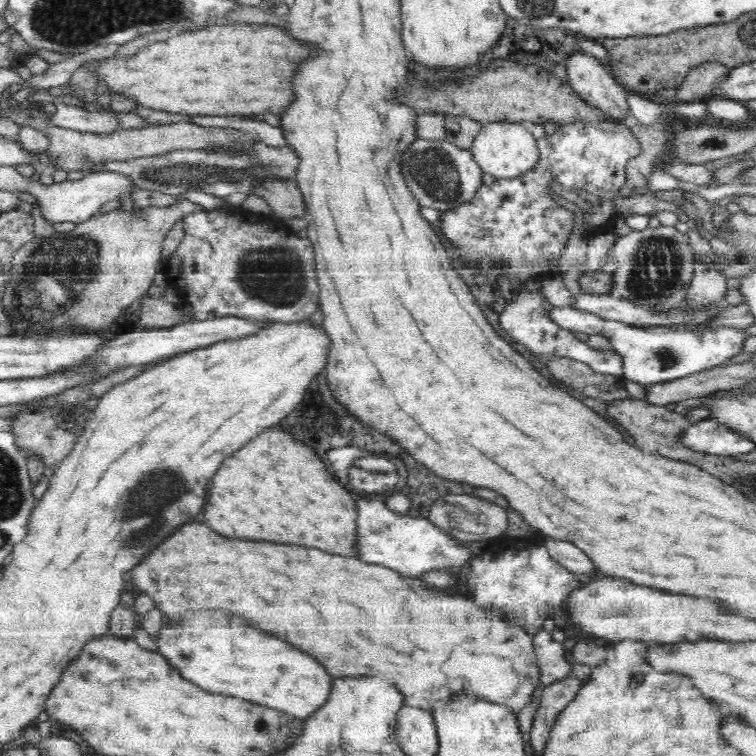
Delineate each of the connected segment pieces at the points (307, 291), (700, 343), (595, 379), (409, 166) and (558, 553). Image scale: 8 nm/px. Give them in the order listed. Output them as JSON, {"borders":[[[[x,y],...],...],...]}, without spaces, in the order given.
{"borders":[[[[220,208],[182,218],[182,240],[168,262],[169,274],[186,274],[195,320],[236,318],[248,323],[296,322],[319,308],[311,242],[266,223],[248,222]]],[[[556,308],[553,320],[568,330],[580,330],[588,335],[604,335],[613,345],[613,349],[622,356],[626,378],[645,386],[674,381],[692,374],[706,372],[725,366],[746,352],[750,334],[744,328],[722,326],[697,330],[640,329],[620,322],[601,318],[592,312],[578,308]]],[[[548,359],[547,363],[550,364],[550,372],[552,372],[553,376],[556,376],[555,379],[564,380],[563,383],[566,386],[571,386],[571,388],[582,392],[586,396],[591,396],[609,404],[622,402],[622,400],[635,400],[632,398],[632,394],[626,389],[626,380],[622,378],[606,374],[596,374],[587,365],[566,359]]],[[[421,139],[404,156],[404,177],[418,201],[442,212],[470,204],[484,185],[484,169],[474,160],[472,149],[463,149],[444,139]]],[[[546,537],[544,546],[548,549],[550,556],[572,574],[588,576],[599,571],[598,565],[585,552],[569,542]]]]}

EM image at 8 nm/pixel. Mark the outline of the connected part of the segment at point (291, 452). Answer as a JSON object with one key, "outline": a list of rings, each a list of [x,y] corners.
{"outline":[[[284,426],[260,432],[246,446],[242,446],[222,462],[222,466],[214,474],[214,480],[208,482],[208,498],[202,510],[206,524],[214,526],[214,530],[218,530],[220,534],[250,534],[250,538],[298,542],[349,557],[355,556],[353,542],[356,514],[357,497],[332,478],[326,462],[318,456],[316,448],[296,438]]]}

